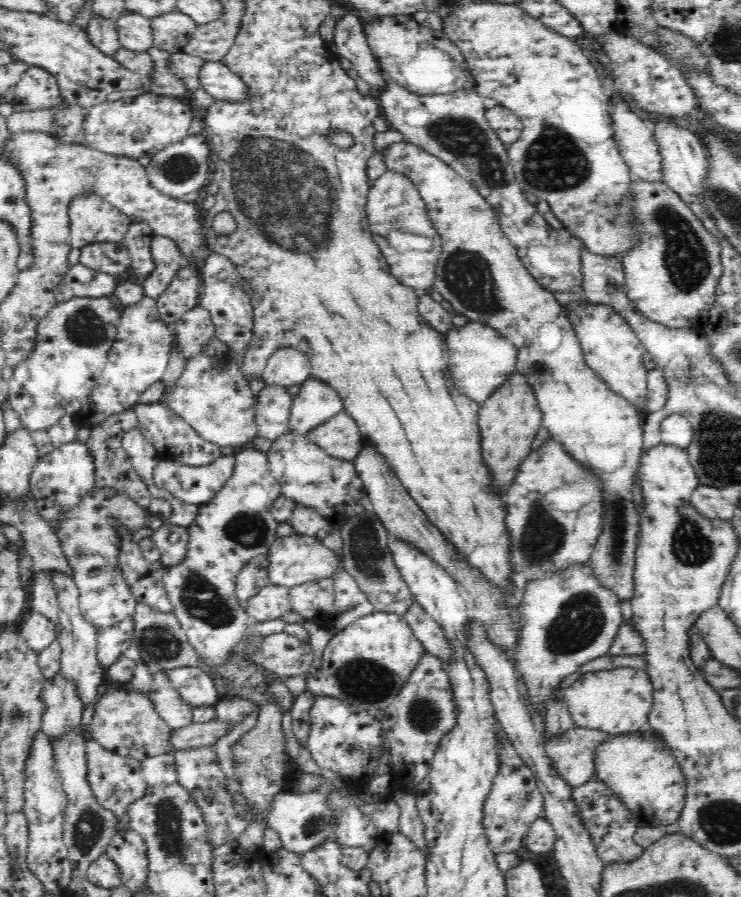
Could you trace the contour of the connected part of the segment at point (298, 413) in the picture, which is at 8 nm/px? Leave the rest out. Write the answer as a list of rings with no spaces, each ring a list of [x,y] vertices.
[[[310,375],[308,380],[305,380],[300,385],[300,391],[297,396],[294,396],[294,404],[289,418],[289,430],[298,433],[298,435],[305,435],[325,422],[326,419],[338,415],[338,412],[345,411],[344,404],[338,395],[338,392],[330,385],[319,381]]]

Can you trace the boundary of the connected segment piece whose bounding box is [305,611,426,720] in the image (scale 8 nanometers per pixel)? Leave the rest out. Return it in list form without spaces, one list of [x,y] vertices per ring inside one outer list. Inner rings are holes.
[[[374,611],[355,620],[329,640],[322,652],[321,667],[306,675],[305,691],[317,697],[333,696],[357,705],[381,720],[380,710],[386,710],[398,696],[424,651],[404,616]]]

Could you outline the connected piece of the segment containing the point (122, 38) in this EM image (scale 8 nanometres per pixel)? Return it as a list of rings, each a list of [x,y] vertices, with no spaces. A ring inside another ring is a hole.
[[[126,9],[115,20],[119,43],[128,50],[147,52],[153,46],[151,18]]]

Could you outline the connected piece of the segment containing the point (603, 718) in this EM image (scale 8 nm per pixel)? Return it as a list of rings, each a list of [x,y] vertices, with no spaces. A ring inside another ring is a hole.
[[[622,667],[582,673],[570,687],[563,691],[568,712],[576,727],[588,727],[617,735],[636,733],[648,726],[654,692],[646,669]]]

